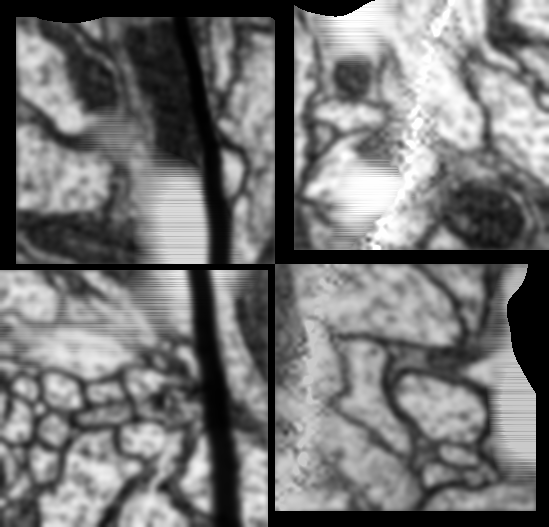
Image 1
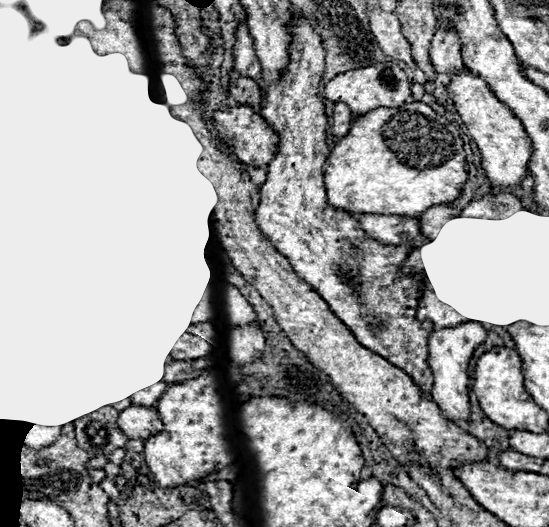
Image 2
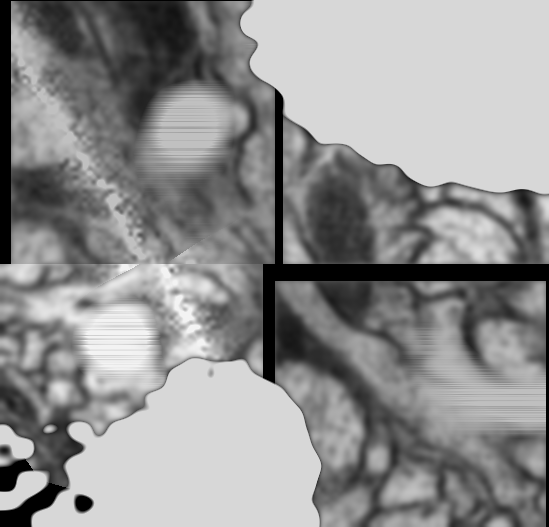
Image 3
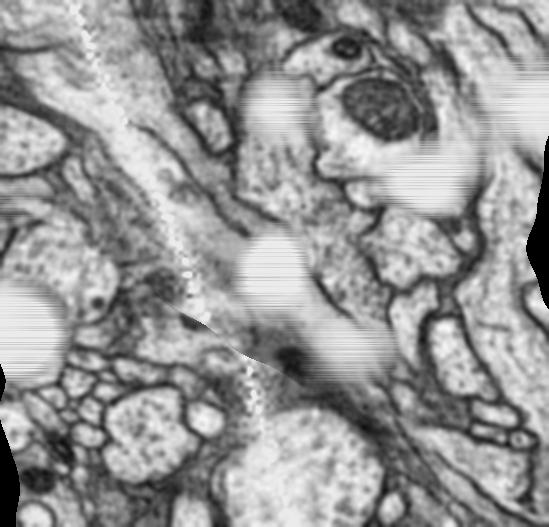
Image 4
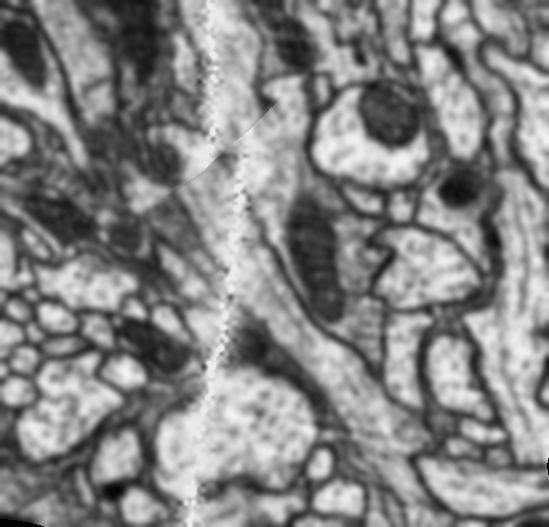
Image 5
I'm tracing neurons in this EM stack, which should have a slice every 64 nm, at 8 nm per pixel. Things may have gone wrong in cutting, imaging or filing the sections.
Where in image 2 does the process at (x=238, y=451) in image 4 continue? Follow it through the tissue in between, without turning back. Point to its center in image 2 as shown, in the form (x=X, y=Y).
(x=297, y=481)

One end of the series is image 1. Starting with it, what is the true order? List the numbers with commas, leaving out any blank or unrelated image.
1, 3, 5, 2, 4

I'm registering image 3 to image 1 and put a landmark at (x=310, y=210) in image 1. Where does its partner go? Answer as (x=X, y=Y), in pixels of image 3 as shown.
(x=361, y=164)

